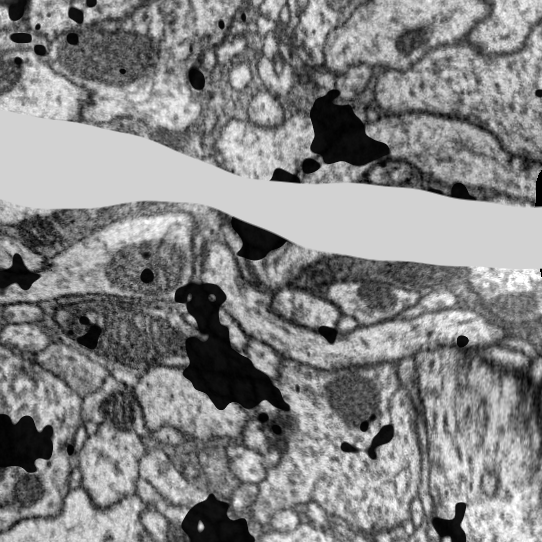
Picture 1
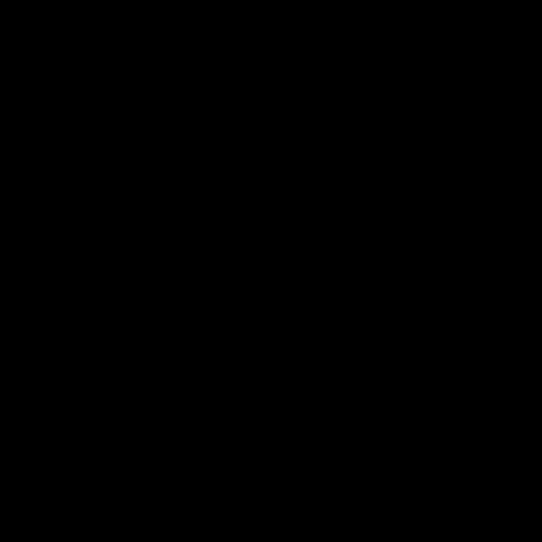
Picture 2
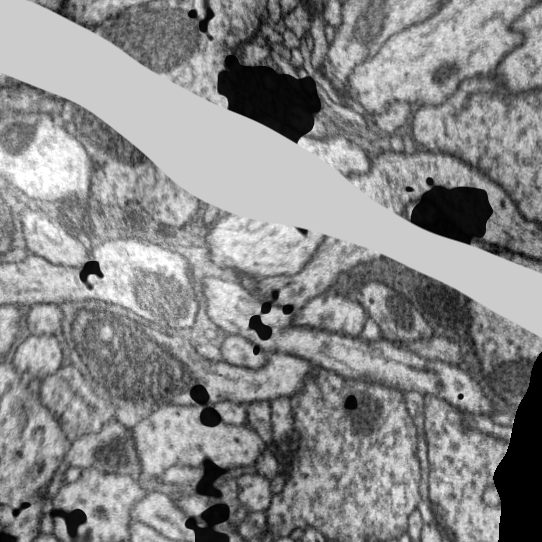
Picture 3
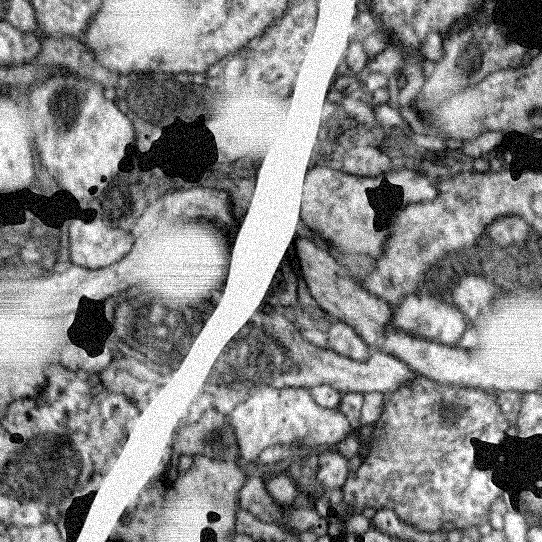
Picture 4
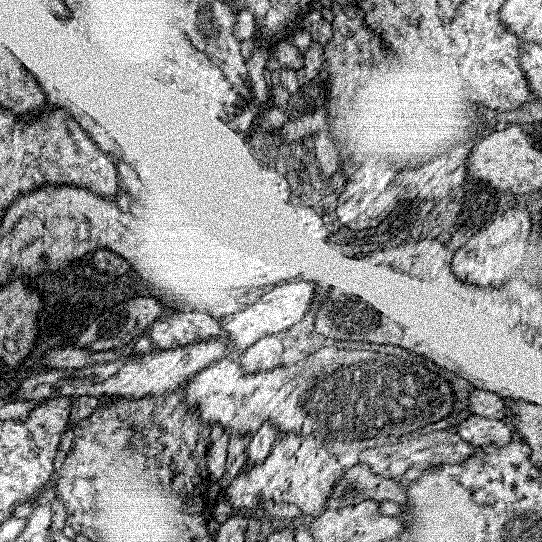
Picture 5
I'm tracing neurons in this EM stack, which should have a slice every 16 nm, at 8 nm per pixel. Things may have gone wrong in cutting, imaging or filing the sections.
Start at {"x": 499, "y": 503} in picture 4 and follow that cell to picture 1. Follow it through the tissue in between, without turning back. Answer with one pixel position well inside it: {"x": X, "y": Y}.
{"x": 418, "y": 512}

